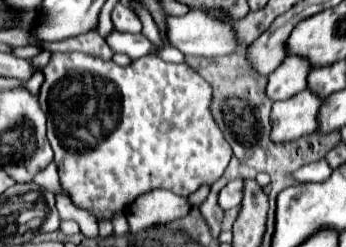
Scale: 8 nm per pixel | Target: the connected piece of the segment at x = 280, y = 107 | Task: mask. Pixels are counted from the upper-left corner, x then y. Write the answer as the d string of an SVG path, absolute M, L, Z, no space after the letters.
M309 89L287 101L277 101L271 111L271 139L281 143L313 133L317 129L317 111L321 103L323 99Z

